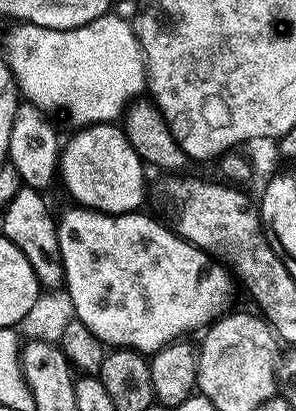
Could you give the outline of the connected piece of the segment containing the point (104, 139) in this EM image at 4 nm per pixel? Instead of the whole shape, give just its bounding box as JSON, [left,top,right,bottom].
[59,123,146,216]

